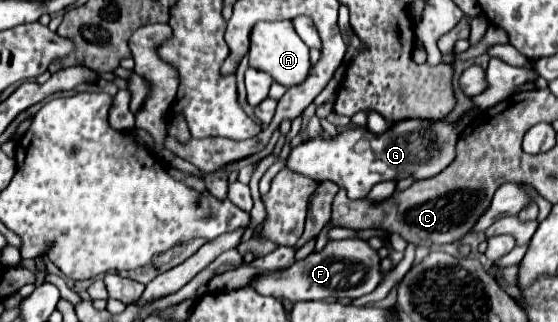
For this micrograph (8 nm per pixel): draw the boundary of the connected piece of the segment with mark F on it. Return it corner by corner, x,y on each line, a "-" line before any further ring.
331,240
321,252
309,254
305,260
295,262
281,272
263,272
251,286
265,296
287,298
291,302
299,300
325,300
325,298
359,298
369,294
381,282
379,254
365,240

